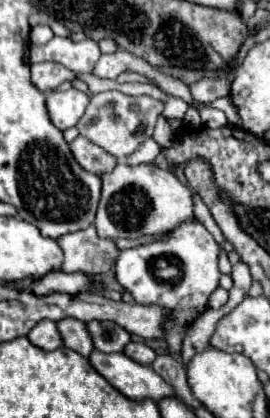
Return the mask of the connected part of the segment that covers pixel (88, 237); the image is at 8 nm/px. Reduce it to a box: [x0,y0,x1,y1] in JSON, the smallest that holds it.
[58,226,120,276]

